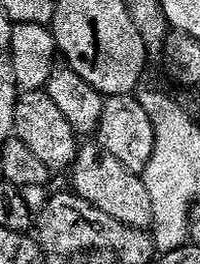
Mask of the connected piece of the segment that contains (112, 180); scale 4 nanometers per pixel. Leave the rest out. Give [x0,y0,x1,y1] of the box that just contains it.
[70,151,151,229]

